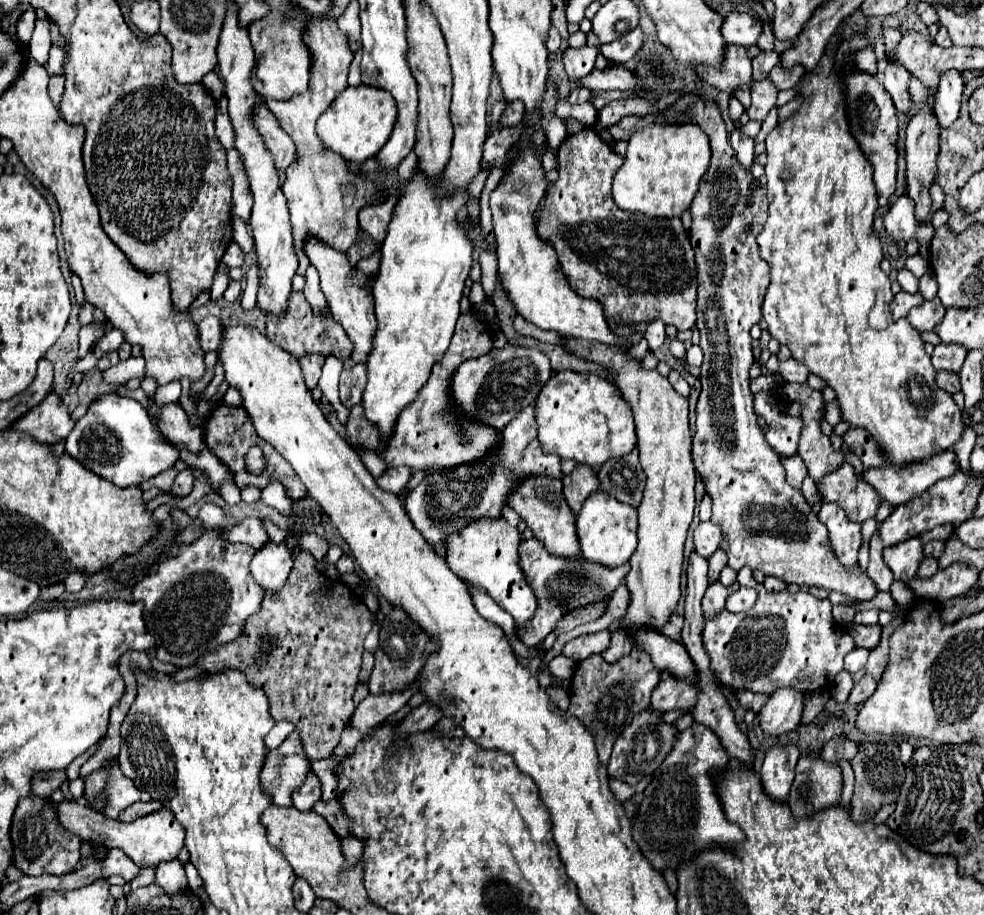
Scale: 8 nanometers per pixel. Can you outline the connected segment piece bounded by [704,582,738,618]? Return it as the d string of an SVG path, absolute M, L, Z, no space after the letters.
M712 582L710 588L704 594L704 614L706 614L706 618L714 616L714 612L718 612L718 610L724 610L726 596L730 592L734 592L736 588L738 588L738 584L730 586L730 588L724 588L720 582Z

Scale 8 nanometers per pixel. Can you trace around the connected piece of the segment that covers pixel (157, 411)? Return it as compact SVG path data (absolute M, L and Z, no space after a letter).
M148 398L148 400L150 400L150 416L154 416L158 420L160 432L166 434L172 444L176 444L176 446L182 444L194 454L206 446L202 440L202 430L188 428L188 416L180 408L180 404L166 404L166 406L158 408L154 398Z

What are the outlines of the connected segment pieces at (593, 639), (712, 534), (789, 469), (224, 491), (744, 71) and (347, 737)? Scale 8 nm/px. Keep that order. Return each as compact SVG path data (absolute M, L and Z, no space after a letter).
M596 632L596 634L582 634L570 642L564 644L562 654L572 658L572 660L586 660L590 654L600 654L608 646L608 636L610 632Z
M700 522L694 528L694 550L704 556L710 558L720 544L720 528L716 528L716 524L712 522Z
M790 456L790 458L782 458L782 466L786 468L786 480L788 484L792 484L794 488L800 488L808 470L804 466L804 462L800 460L800 456Z
M232 478L222 482L222 486L220 486L218 494L220 494L228 504L238 504L238 502L240 502L240 490L236 488L236 484L234 484L234 480L232 480Z
M728 44L724 52L724 64L720 66L696 66L694 70L706 84L716 86L718 90L734 92L734 88L744 86L752 78L752 64L750 56L746 54L744 46Z
M346 724L344 732L342 732L342 740L340 740L340 744L336 746L334 754L340 756L340 752L348 752L348 748L354 748L358 742L360 742L360 732L350 730L350 724Z

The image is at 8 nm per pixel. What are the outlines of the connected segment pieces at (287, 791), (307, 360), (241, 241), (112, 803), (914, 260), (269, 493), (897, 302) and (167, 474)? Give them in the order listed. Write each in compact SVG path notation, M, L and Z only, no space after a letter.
M292 732L276 750L270 750L266 756L266 762L260 772L260 784L264 792L272 798L272 804L276 806L292 806L292 792L300 788L304 782L304 776L308 774L310 764L304 760L302 748L300 748L300 738L298 732Z
M304 356L298 362L302 366L306 386L310 390L314 390L318 386L318 378L320 378L320 372L322 372L322 366L324 366L324 356Z
M232 216L233 240L246 255L254 248L254 240L248 234L246 222L237 216Z
M116 760L112 762L110 770L94 770L90 776L86 776L84 794L92 798L96 792L108 792L108 804L104 810L104 816L116 818L126 806L140 800L140 792L136 786L130 784L128 778L120 772Z
M919 254L908 257L905 263L905 267L917 278L922 277L926 273L928 266L928 261L924 260Z
M272 482L268 488L262 490L260 500L266 506L276 508L280 514L284 514L288 520L294 520L294 510L292 510L292 502L288 500L288 496L284 496L284 488L280 488L280 484Z
M898 292L896 296L894 296L894 300L890 302L890 312L892 312L892 318L894 320L900 320L900 318L904 318L906 314L908 314L908 310L910 308L914 308L914 306L920 306L924 302L924 298L920 296L920 294L908 294L908 292Z
M174 469L166 470L162 472L160 476L156 476L154 480L150 480L150 482L144 482L144 484L142 484L142 488L144 488L144 490L148 490L150 486L158 486L159 490L167 493L170 491L177 474L178 471Z

